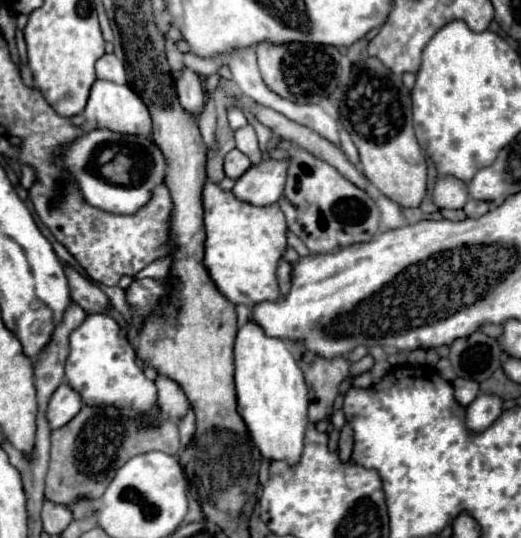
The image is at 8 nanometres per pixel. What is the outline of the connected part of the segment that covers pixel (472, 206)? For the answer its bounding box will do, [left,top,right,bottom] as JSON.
[463,198,491,218]

